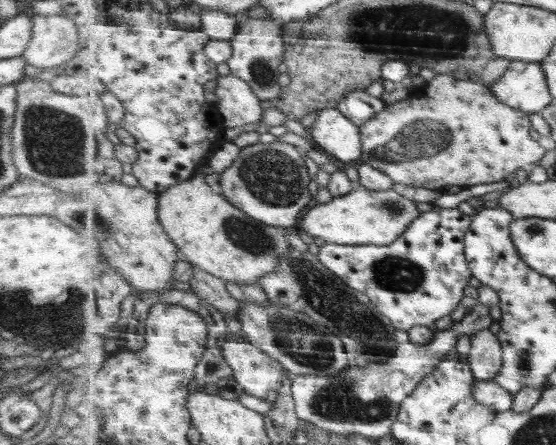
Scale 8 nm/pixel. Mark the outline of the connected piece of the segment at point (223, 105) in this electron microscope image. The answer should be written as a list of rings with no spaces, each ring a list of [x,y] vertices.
[[[231,72],[228,75],[221,75],[217,83],[215,91],[219,99],[217,105],[228,127],[237,129],[263,119],[265,115],[263,100],[246,79],[241,79]]]

